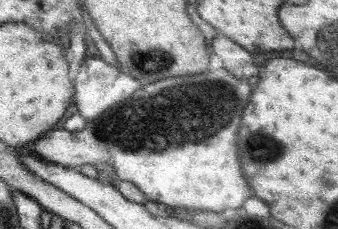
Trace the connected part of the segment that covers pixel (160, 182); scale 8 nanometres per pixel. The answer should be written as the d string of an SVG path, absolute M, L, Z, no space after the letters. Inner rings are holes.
M219 68L213 72L205 71L205 74L197 74L197 76L167 78L167 80L161 80L161 82L141 85L129 99L125 99L123 102L119 101L117 105L107 109L105 113L101 113L94 122L88 122L81 131L71 132L61 127L49 130L51 136L47 136L47 138L37 142L34 145L34 152L32 154L39 156L39 158L45 161L76 169L82 164L92 164L97 169L101 168L103 164L109 164L109 166L113 166L113 170L115 170L119 179L132 182L146 197L164 205L166 208L185 208L187 210L203 210L203 212L223 212L227 208L241 208L245 200L249 198L249 184L245 180L244 170L241 170L241 164L239 164L239 158L237 158L237 144L235 144L235 140L237 140L237 130L239 130L243 108L249 102L249 94L251 94L251 86L245 80L237 78L236 75L229 74L229 71L225 70L225 68Z

